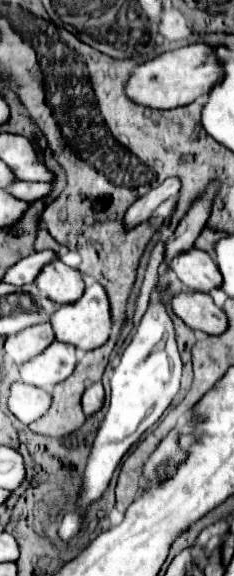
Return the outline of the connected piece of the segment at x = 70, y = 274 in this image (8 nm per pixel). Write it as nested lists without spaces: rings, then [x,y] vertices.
[[[59,258],[45,264],[39,276],[35,278],[35,286],[53,302],[69,304],[83,294],[83,278],[75,268],[65,266]]]

